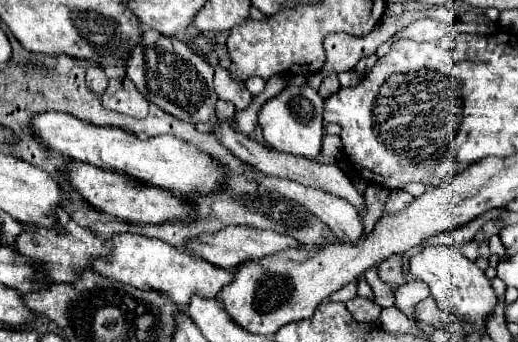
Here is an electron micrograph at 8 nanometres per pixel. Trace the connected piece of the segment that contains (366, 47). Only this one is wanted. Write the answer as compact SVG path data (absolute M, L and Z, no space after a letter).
M371 31L367 37L353 37L347 33L327 35L323 41L323 47L327 53L325 65L321 71L307 77L307 85L313 89L319 89L319 85L323 83L323 79L327 75L355 69L355 65L361 57L375 53L375 49L383 41L387 41L393 33L397 33L397 31Z

